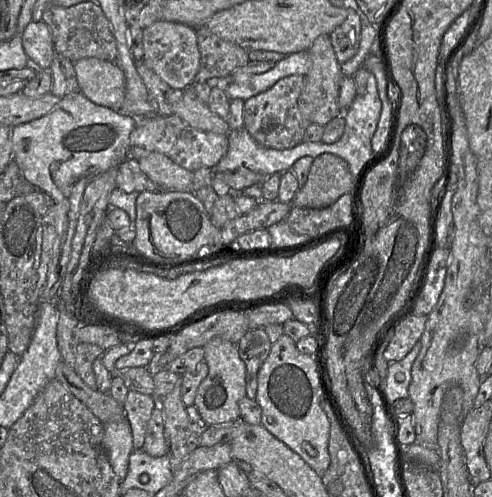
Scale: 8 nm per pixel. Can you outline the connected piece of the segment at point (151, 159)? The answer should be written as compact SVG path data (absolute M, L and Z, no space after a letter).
M152 152L140 158L139 166L163 191L192 192L193 172L162 153Z

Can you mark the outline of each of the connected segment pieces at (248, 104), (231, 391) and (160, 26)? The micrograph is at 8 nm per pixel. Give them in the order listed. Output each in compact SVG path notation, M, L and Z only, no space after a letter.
M303 75L286 76L268 90L244 101L244 127L259 145L284 150L293 148L303 141L304 131L311 124L298 108L298 97L303 86Z
M214 337L204 346L208 375L200 383L193 406L208 426L233 423L240 419L239 401L246 396L246 365L240 358L237 344Z
M158 20L143 30L142 62L172 89L190 87L200 66L196 29L183 23Z

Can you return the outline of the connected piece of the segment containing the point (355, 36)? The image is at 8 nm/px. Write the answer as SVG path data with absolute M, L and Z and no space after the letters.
M348 7L345 21L329 34L335 55L340 64L351 59L358 51L361 37L361 20L356 10Z

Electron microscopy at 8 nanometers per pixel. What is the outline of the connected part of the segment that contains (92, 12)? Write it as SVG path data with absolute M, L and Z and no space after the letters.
M95 1L81 2L70 7L49 6L42 15L50 32L55 52L76 62L83 58L95 57L115 62L117 48L111 25L103 10Z

